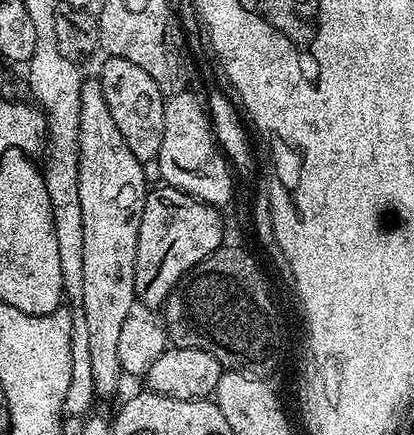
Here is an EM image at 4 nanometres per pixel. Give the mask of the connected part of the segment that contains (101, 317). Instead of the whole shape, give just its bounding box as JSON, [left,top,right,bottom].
[78,80,150,397]

